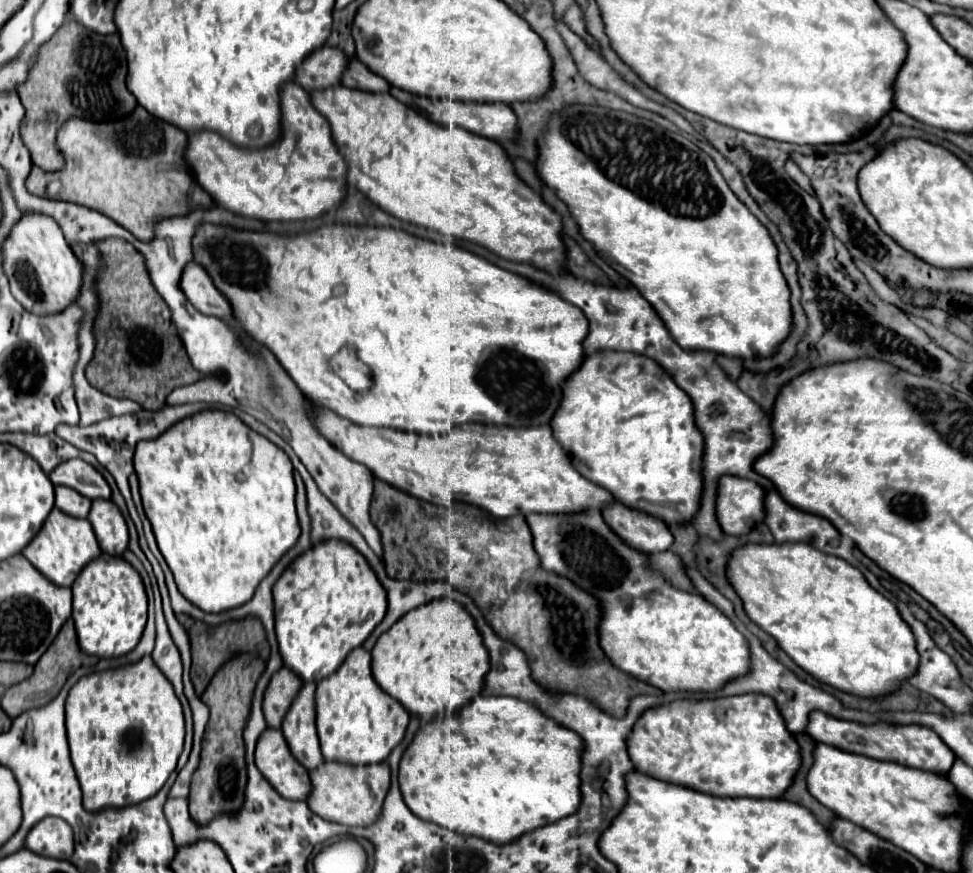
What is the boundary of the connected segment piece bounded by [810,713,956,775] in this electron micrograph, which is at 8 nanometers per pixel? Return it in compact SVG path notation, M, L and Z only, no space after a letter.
M814 715L814 719L810 719L810 737L816 739L818 743L826 743L832 745L840 751L848 751L848 753L856 753L856 755L864 755L876 761L892 761L892 763L900 763L912 769L920 769L920 771L930 771L936 775L948 775L948 771L952 769L956 755L950 751L950 747L946 747L946 743L942 743L942 739L928 727L920 727L920 725L906 725L906 727L892 727L892 725L860 725L854 721L838 721L838 719L830 719L830 715Z

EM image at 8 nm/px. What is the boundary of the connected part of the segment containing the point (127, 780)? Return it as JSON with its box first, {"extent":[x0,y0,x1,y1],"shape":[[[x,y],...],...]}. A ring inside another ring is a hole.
{"extent":[66,657,184,813],"shape":[[[150,657],[140,659],[134,665],[126,665],[114,671],[104,671],[104,673],[92,673],[88,677],[82,677],[68,693],[66,699],[66,731],[68,731],[68,743],[70,743],[70,753],[72,753],[72,765],[76,769],[80,787],[82,787],[82,795],[84,795],[84,809],[90,813],[100,813],[104,809],[122,809],[128,805],[138,805],[150,797],[154,797],[162,785],[168,781],[170,773],[176,769],[178,757],[182,755],[184,749],[184,717],[182,717],[182,705],[178,701],[178,697],[174,695],[174,689],[170,687],[170,681],[162,675],[162,671],[158,671],[158,667],[154,667],[154,661]]]}

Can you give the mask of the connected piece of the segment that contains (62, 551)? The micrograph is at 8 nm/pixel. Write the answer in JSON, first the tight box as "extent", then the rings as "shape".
{"extent":[22,507,102,587],"shape":[[[54,507],[52,513],[48,515],[46,523],[42,525],[40,535],[36,535],[32,539],[32,543],[26,547],[26,551],[22,551],[22,555],[54,585],[72,587],[78,573],[86,567],[86,563],[98,559],[98,555],[102,555],[102,551],[98,547],[98,541],[94,537],[94,531],[92,531],[88,519],[80,519],[80,521],[70,519],[70,515],[62,515]]]}

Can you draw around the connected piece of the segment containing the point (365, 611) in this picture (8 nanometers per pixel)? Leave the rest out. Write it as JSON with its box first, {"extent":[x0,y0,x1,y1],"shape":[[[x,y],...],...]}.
{"extent":[274,541,388,683],"shape":[[[342,541],[320,543],[300,555],[292,567],[278,579],[274,585],[274,605],[276,605],[276,637],[280,645],[280,655],[284,665],[294,671],[306,683],[320,683],[338,671],[346,657],[364,645],[372,635],[376,625],[384,619],[388,603],[386,591],[378,583],[376,575],[370,571],[370,565],[354,547]]]}

